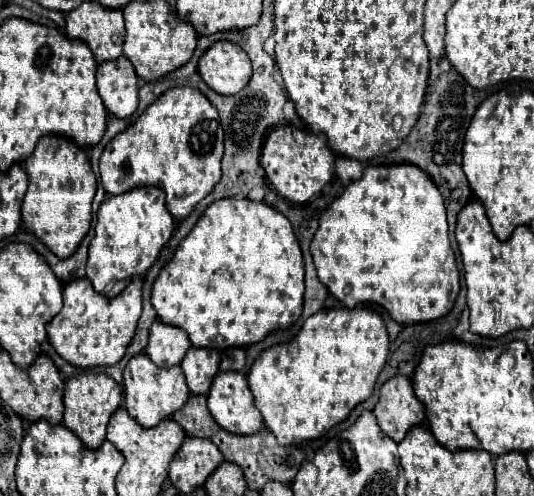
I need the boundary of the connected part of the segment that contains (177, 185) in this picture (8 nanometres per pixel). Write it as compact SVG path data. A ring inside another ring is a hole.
M189 86L171 88L161 94L145 112L103 150L99 172L109 194L121 194L137 186L159 186L167 196L167 210L185 218L221 178L223 128L217 108Z

